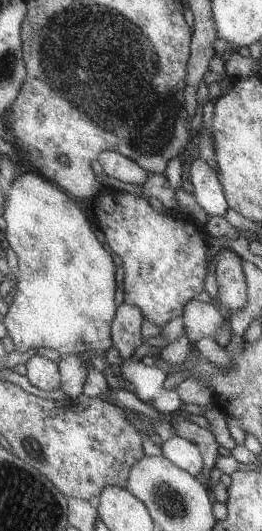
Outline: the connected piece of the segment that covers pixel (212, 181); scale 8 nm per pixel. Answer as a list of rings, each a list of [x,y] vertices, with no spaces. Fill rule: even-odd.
[[[195,159],[189,170],[193,194],[209,217],[224,216],[230,208],[216,170],[203,159]]]

